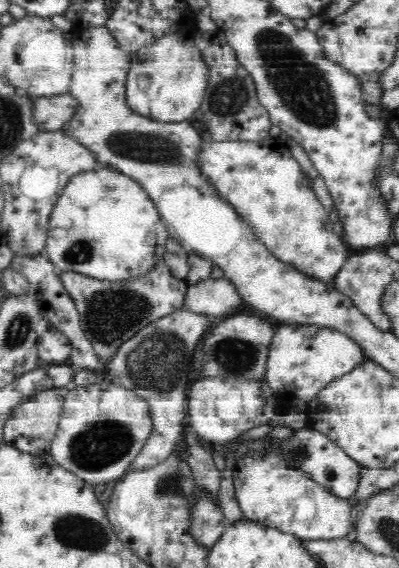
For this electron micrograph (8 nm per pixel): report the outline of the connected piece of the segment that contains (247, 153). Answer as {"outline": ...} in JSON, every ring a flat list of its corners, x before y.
{"outline":[[271,136,258,142,201,140,199,150,195,154,195,167,199,169,205,182,211,185,217,197,233,207,274,257,290,263,307,275,329,283,333,281,338,269,345,264,351,252,341,242,341,238,333,233,333,222,313,191,312,179,303,172,287,146]]}

